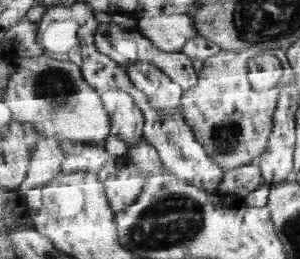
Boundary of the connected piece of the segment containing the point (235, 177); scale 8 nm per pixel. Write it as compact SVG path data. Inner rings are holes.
M254 163L225 171L216 196L232 194L234 196L248 196L250 192L258 190L265 182L261 168Z

